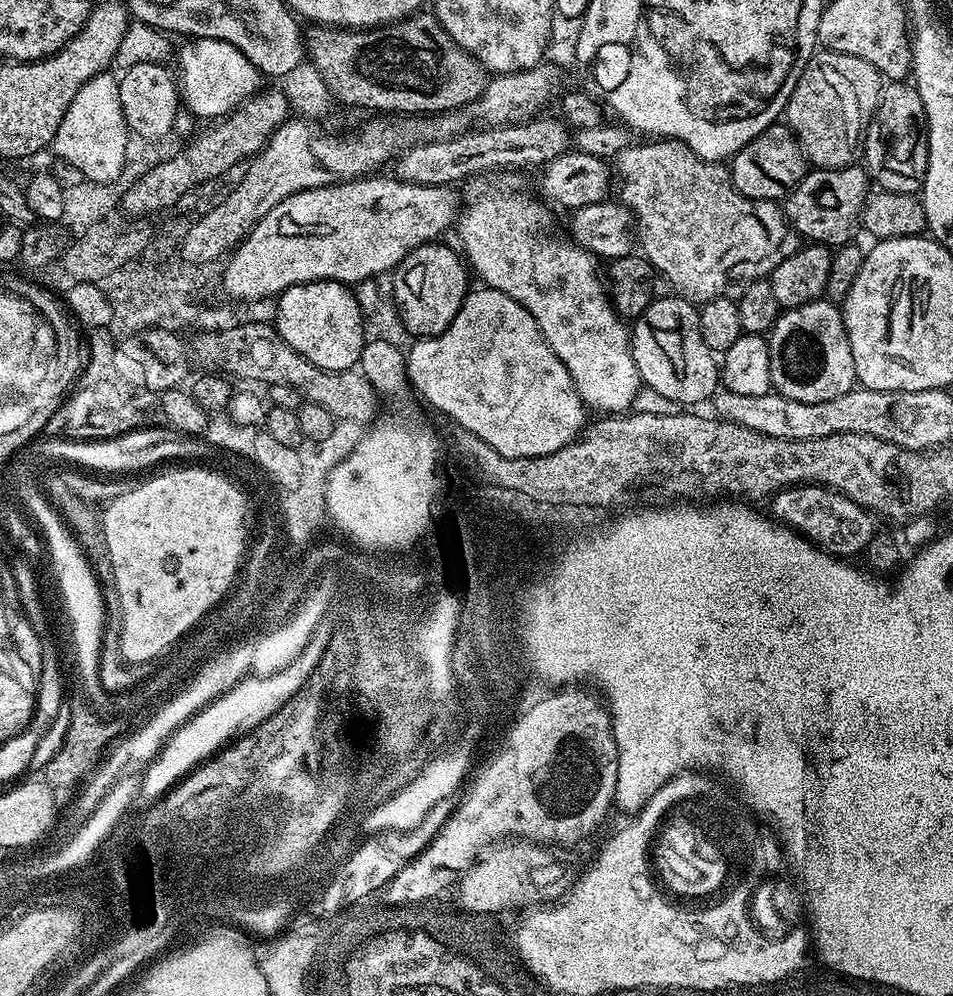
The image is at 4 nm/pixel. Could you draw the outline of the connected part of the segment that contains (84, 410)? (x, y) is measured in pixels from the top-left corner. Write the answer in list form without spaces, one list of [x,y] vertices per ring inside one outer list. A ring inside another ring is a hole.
[[[95,329],[90,338],[90,358],[77,379],[74,391],[69,393],[53,412],[45,426],[47,437],[74,441],[94,441],[113,438],[153,423],[158,412],[157,395],[135,382],[125,369],[118,368],[117,351],[110,346],[109,331]]]

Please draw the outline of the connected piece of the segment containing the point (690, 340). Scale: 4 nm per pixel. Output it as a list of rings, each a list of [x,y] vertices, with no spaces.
[[[667,294],[661,298],[653,299],[648,309],[640,316],[635,317],[630,328],[632,342],[632,357],[638,366],[638,374],[643,387],[652,392],[657,392],[664,400],[673,400],[676,406],[696,406],[703,400],[711,401],[722,384],[722,372],[718,367],[717,357],[702,342],[700,329],[700,310],[695,304],[683,300],[681,296]]]

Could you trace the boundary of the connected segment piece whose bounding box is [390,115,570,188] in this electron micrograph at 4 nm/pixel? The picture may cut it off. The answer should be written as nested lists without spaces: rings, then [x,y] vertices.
[[[546,116],[542,120],[532,118],[527,122],[513,122],[503,126],[480,126],[475,129],[477,132],[464,132],[461,136],[460,133],[453,134],[449,140],[416,144],[391,161],[391,175],[411,184],[443,188],[456,186],[459,180],[467,182],[481,174],[495,173],[492,172],[495,168],[528,168],[531,164],[549,164],[570,148],[568,125],[563,119],[553,116]]]

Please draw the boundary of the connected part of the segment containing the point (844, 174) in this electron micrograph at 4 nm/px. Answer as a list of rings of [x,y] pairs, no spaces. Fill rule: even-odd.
[[[863,167],[818,168],[788,193],[782,207],[789,224],[805,241],[839,246],[853,239],[852,231],[858,228],[858,217],[869,195],[870,177]]]

